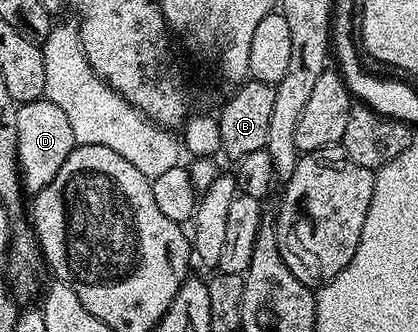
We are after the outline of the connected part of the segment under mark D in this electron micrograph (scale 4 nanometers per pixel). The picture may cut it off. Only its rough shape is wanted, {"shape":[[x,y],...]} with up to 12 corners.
{"shape":[[18,105],[22,186],[37,194],[76,147],[64,110]]}

